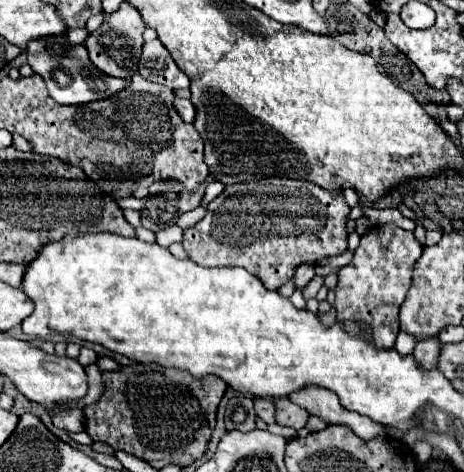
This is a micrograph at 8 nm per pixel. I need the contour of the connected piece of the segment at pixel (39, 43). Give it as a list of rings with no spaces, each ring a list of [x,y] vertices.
[[[49,35],[45,39],[29,41],[27,57],[29,57],[29,65],[31,65],[33,73],[37,73],[45,79],[49,95],[61,105],[81,105],[81,103],[109,99],[109,97],[115,97],[119,91],[127,89],[127,85],[129,85],[125,79],[105,75],[103,71],[93,67],[85,45],[69,43],[67,35]]]

